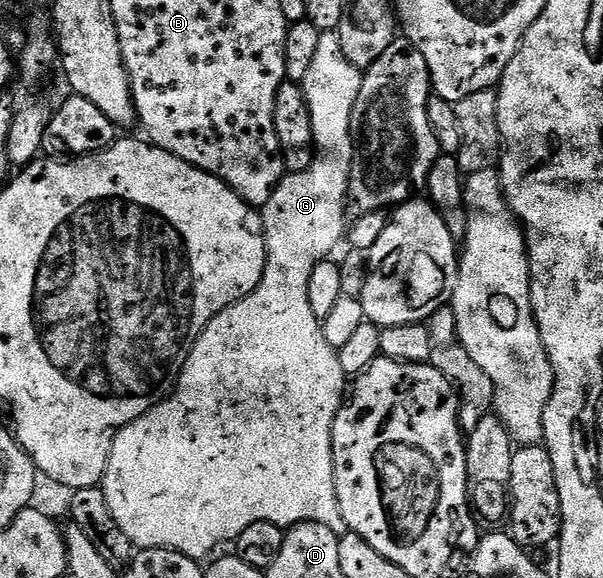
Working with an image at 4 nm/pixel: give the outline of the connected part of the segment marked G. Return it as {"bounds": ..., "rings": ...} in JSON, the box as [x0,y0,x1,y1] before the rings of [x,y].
{"bounds":[102,33,364,560],"rings":[[[321,33],[318,48],[314,52],[314,60],[302,83],[304,95],[310,108],[310,120],[314,124],[316,158],[310,164],[310,168],[306,168],[302,172],[297,174],[285,173],[284,178],[277,184],[275,192],[270,196],[270,200],[262,207],[264,243],[268,253],[264,278],[258,284],[258,288],[254,288],[254,292],[250,292],[250,296],[238,300],[230,308],[226,308],[221,314],[214,316],[214,320],[210,320],[208,327],[201,332],[196,343],[192,345],[186,364],[180,369],[180,376],[176,379],[171,393],[163,400],[157,401],[156,405],[151,410],[147,410],[138,420],[122,427],[116,433],[116,439],[112,441],[102,489],[106,496],[106,504],[110,504],[110,512],[114,515],[114,520],[118,520],[118,528],[122,528],[122,532],[126,532],[133,547],[142,550],[170,548],[191,558],[204,560],[209,557],[207,554],[211,550],[218,549],[223,542],[235,543],[236,537],[242,532],[246,532],[246,528],[250,528],[250,524],[258,524],[259,522],[269,522],[285,528],[296,526],[299,522],[318,522],[326,524],[335,534],[343,536],[349,533],[346,520],[342,520],[342,508],[338,508],[338,492],[334,484],[336,469],[332,459],[332,429],[340,407],[344,405],[346,375],[340,363],[339,353],[333,346],[326,344],[322,319],[314,316],[313,310],[310,309],[310,276],[314,273],[317,264],[325,261],[331,255],[328,253],[339,242],[342,242],[346,234],[344,206],[346,210],[349,205],[348,181],[352,179],[353,155],[350,120],[352,119],[352,109],[358,100],[358,92],[362,88],[363,79],[364,75],[361,70],[354,64],[350,64],[350,60],[346,60],[346,56],[342,54],[339,33]]]}

